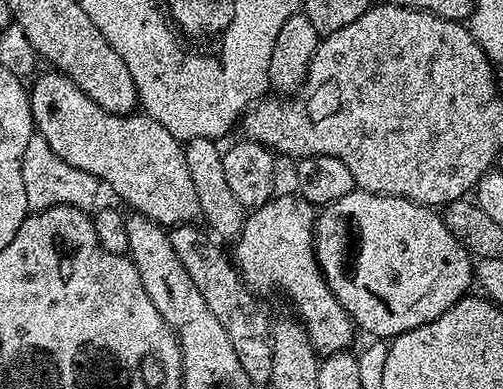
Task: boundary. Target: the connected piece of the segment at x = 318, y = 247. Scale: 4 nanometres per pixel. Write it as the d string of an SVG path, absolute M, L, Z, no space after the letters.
M355 191L344 195L344 199L325 206L317 214L314 227L314 254L318 257L318 266L326 277L328 287L334 292L339 303L346 308L348 315L361 332L363 329L364 332L371 333L374 337L393 339L404 331L412 331L416 327L424 327L424 323L432 323L432 319L444 315L444 311L448 311L448 307L452 307L459 299L471 292L474 280L472 255L458 242L456 235L452 235L452 231L448 231L445 220L439 214L437 217L434 213L437 212L431 206L421 205L418 201L409 201L407 197L389 197L387 193Z

